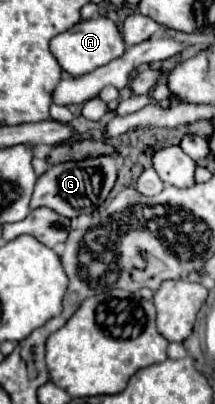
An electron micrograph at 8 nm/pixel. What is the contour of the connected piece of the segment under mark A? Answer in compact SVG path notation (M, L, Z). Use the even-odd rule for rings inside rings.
M94 16L90 20L78 22L70 30L54 36L50 40L50 52L54 54L54 58L58 60L62 70L66 70L70 76L82 76L82 74L96 70L98 66L104 66L104 64L120 58L126 52L126 46L124 46L124 40L122 40L116 24L110 18Z

